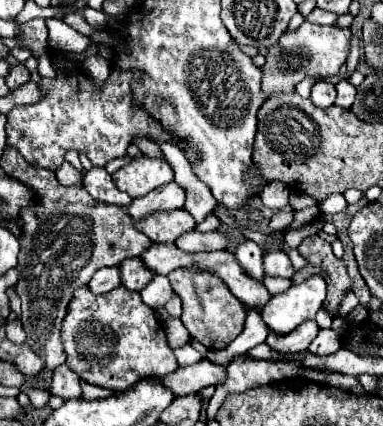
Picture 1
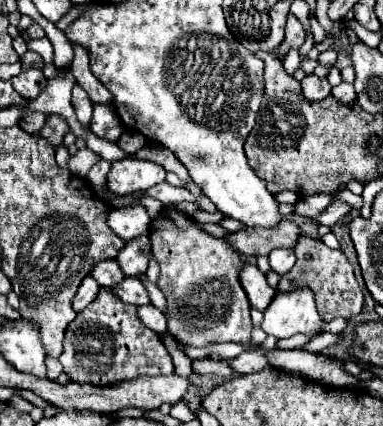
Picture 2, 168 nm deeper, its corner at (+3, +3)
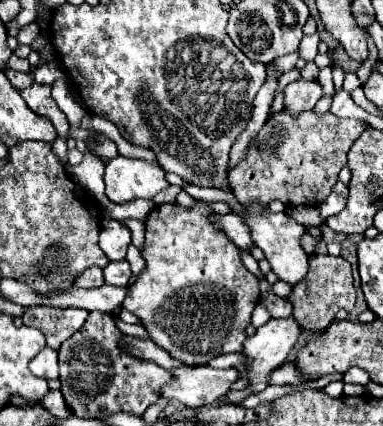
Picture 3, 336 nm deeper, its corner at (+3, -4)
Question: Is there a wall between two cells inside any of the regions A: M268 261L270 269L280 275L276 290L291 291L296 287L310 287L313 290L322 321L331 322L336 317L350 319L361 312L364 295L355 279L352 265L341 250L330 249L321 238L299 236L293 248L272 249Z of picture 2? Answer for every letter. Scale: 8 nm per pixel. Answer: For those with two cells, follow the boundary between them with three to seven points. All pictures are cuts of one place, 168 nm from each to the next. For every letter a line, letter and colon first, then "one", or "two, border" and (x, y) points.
A: two, border (293, 248), (294, 264), (280, 276)

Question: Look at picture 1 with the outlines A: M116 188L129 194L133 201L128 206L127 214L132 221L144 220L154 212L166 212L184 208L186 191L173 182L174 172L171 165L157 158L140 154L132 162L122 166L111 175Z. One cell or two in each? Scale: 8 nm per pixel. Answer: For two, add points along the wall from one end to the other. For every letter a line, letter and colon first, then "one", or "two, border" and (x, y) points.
A: two, border (172, 182), (158, 185), (153, 190), (133, 199)

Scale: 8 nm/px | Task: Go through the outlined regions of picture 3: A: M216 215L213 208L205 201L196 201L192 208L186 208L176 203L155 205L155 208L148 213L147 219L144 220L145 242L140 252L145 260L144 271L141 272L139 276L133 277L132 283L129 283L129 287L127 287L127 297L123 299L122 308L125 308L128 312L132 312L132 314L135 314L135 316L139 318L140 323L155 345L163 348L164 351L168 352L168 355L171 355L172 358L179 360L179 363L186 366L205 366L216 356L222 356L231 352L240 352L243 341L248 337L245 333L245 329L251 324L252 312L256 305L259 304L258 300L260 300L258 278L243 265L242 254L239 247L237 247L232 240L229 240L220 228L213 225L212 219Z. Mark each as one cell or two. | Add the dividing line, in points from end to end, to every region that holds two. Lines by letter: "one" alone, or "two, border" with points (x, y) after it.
A: one

